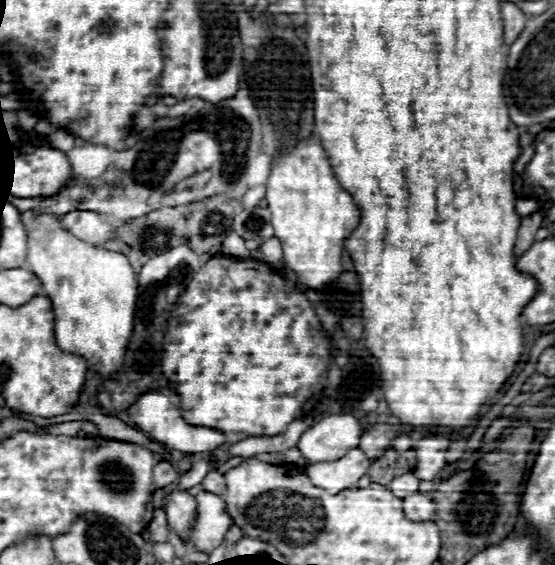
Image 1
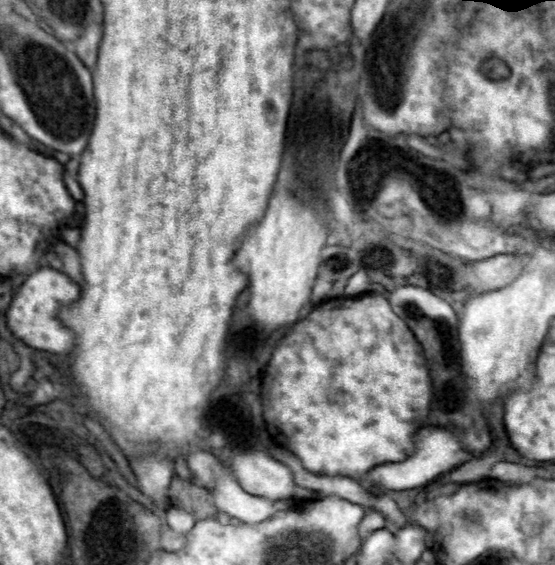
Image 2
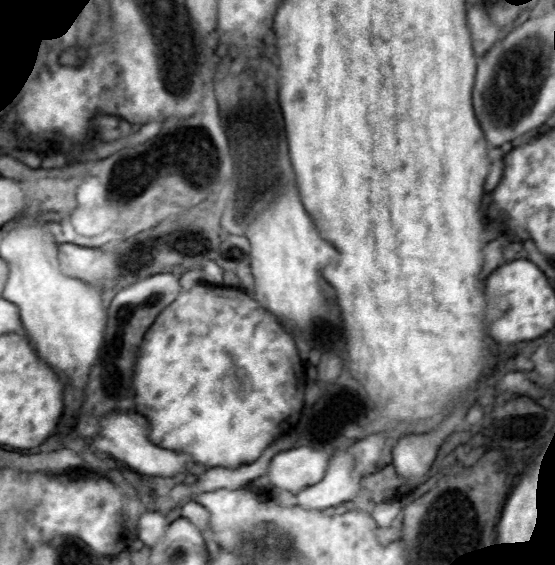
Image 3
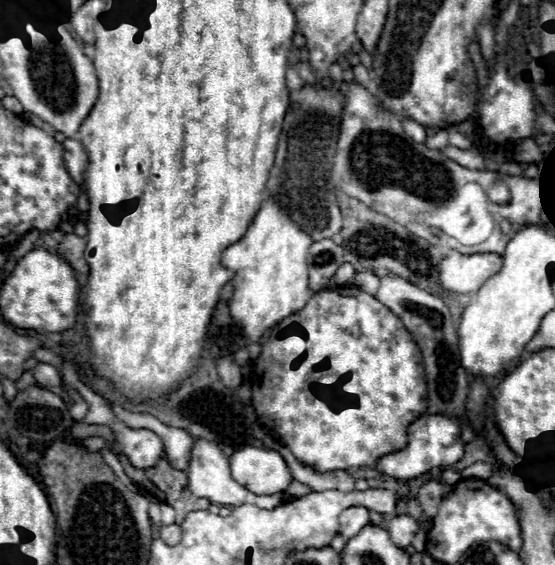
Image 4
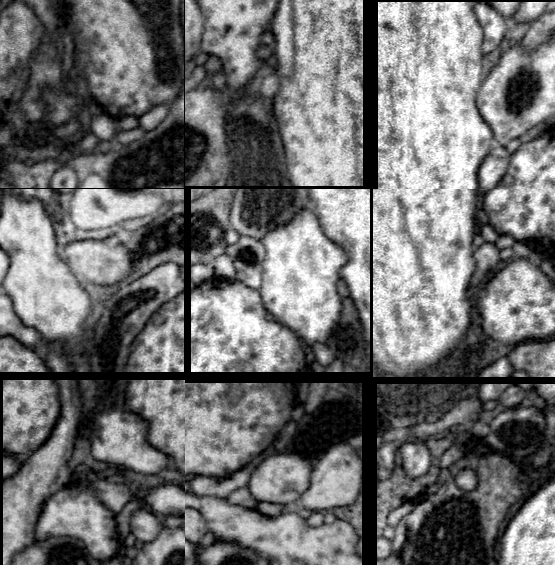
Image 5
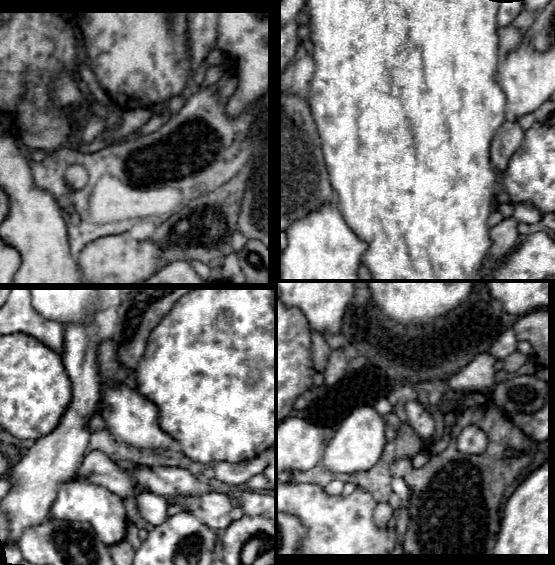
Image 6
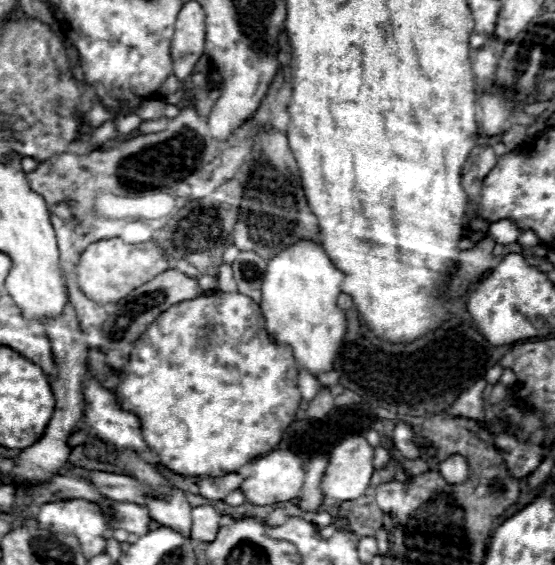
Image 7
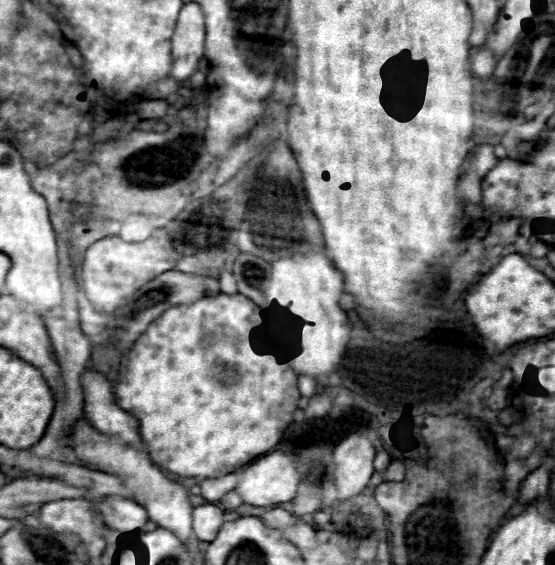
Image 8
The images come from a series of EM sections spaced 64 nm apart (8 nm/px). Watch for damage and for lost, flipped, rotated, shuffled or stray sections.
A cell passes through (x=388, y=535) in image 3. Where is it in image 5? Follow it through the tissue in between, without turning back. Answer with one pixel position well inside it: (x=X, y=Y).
(x=382, y=549)

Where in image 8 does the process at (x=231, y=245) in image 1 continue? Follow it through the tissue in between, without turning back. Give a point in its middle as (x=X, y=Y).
(x=228, y=283)

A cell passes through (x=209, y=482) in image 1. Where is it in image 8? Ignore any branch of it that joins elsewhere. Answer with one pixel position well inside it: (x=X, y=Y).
(x=208, y=519)

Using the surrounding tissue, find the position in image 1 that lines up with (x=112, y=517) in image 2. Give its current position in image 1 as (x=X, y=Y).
(x=474, y=488)

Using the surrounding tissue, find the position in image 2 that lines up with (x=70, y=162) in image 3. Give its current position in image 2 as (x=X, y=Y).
(x=498, y=175)

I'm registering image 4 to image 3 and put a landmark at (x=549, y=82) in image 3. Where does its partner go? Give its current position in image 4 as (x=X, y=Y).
(x=19, y=71)

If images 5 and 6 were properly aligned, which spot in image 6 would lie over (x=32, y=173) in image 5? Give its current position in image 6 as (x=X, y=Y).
(x=44, y=167)

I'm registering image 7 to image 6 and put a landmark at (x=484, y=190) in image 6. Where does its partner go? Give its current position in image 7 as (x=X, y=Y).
(x=460, y=213)

